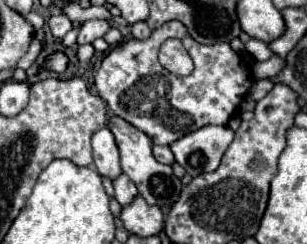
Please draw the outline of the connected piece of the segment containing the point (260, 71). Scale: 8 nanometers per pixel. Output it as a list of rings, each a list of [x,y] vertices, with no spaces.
[[[274,55],[274,57],[270,57],[268,61],[256,63],[254,69],[252,69],[252,73],[254,73],[256,79],[272,79],[272,77],[276,77],[284,67],[286,67],[286,61],[284,61],[280,55]]]

